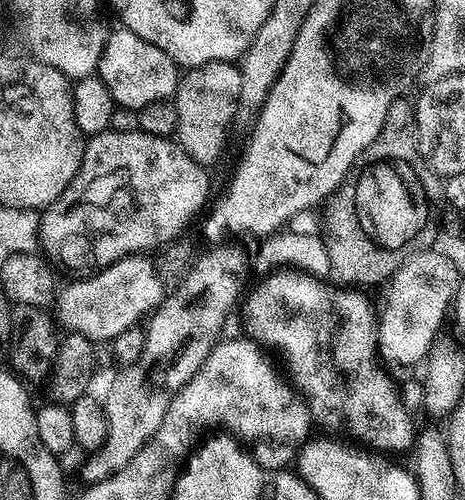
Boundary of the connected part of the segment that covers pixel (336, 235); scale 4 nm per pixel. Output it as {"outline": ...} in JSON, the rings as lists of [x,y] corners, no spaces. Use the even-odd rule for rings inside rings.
{"outline":[[[338,191],[326,200],[320,211],[320,238],[328,251],[329,278],[338,285],[385,284],[394,276],[392,257],[380,253],[374,245],[370,245],[360,235],[360,229],[354,225],[354,217],[350,211],[352,211],[352,205],[348,201],[348,193],[339,193]]]}

